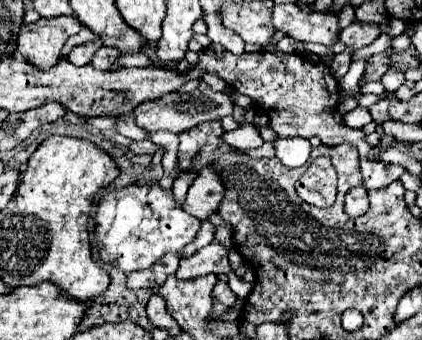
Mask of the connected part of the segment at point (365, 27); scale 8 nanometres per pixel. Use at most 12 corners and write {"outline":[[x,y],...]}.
{"outline":[[355,21],[341,31],[339,41],[361,49],[371,45],[381,29]]}

